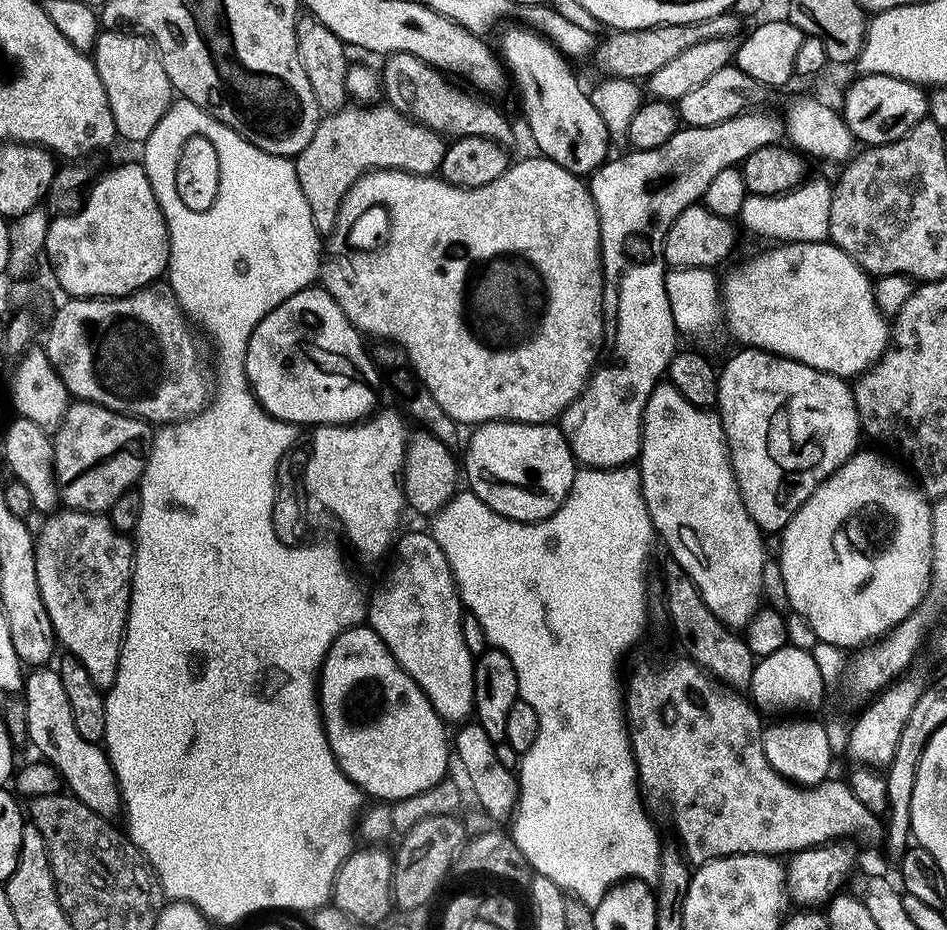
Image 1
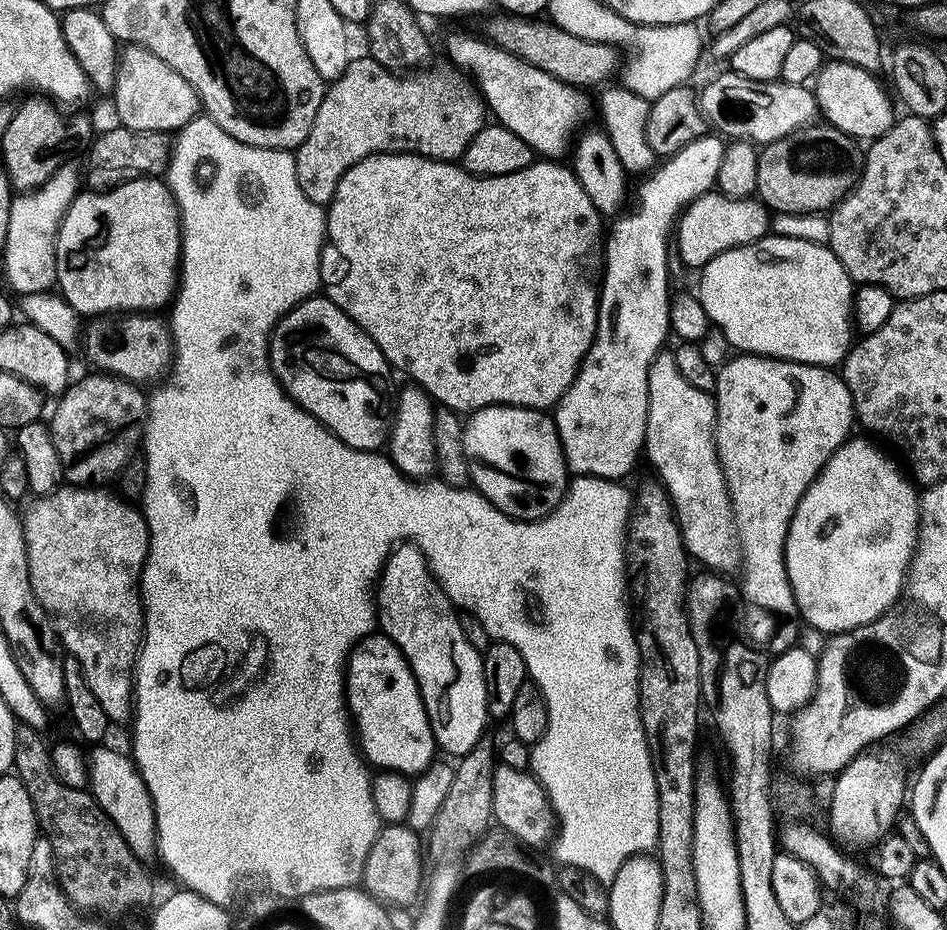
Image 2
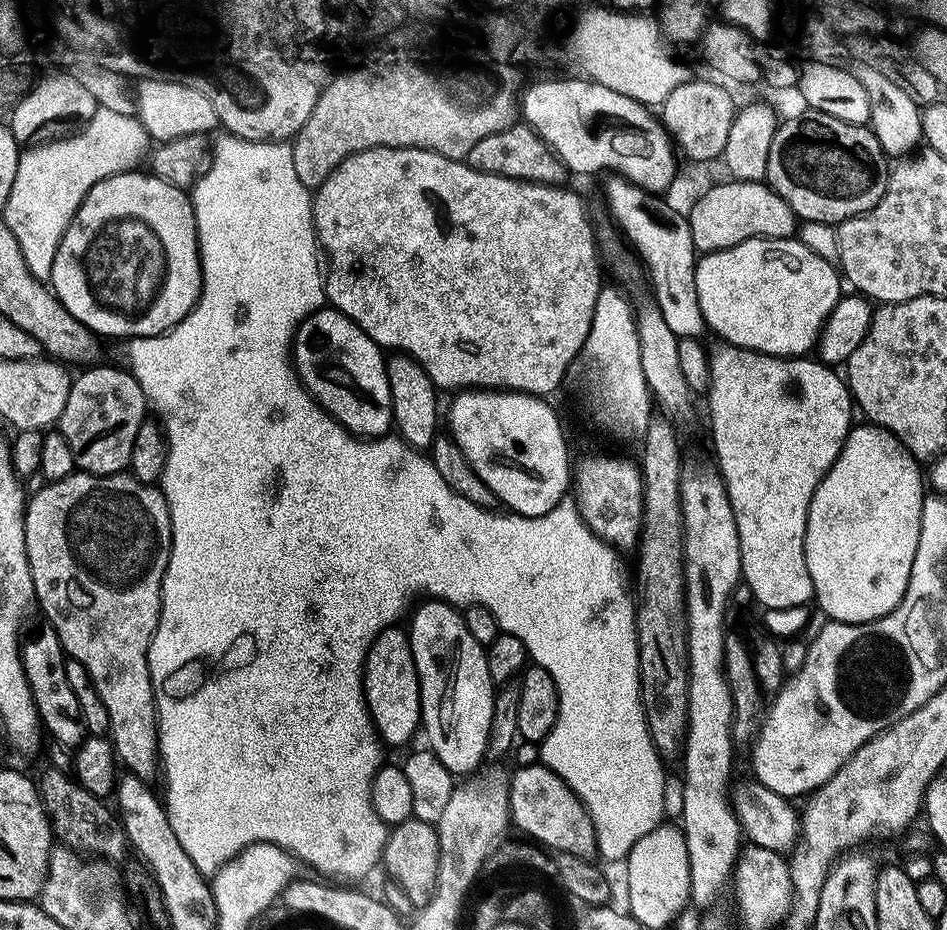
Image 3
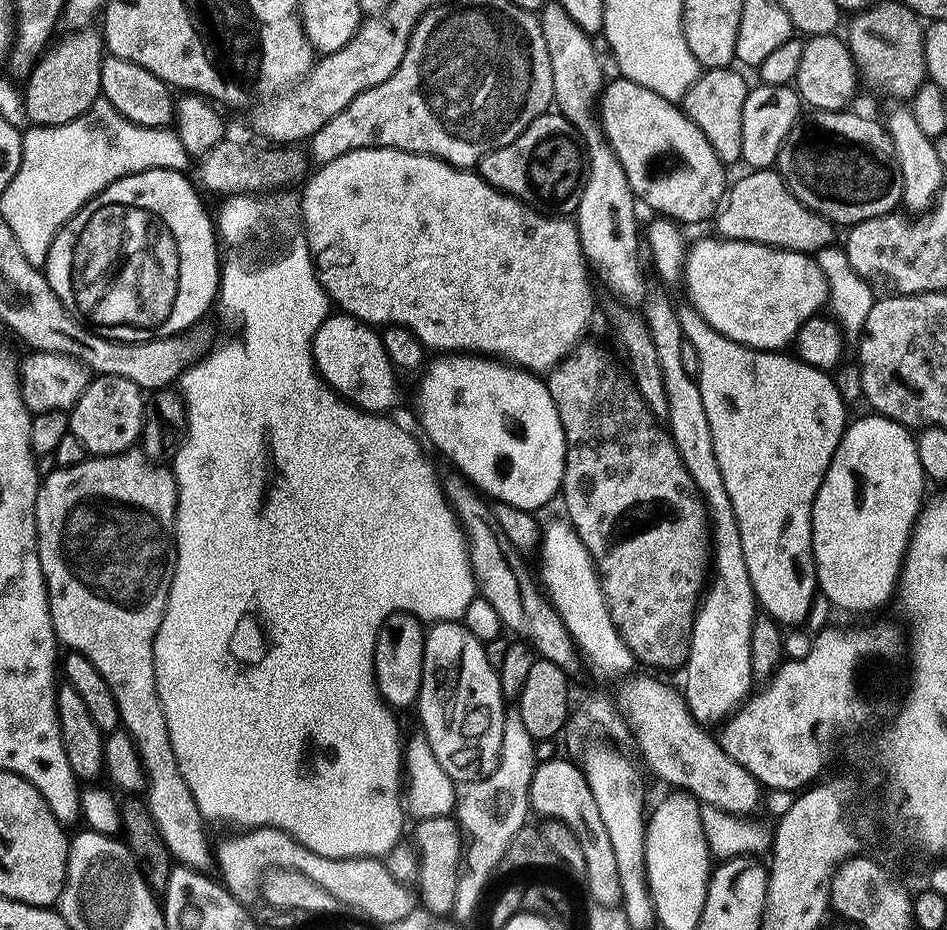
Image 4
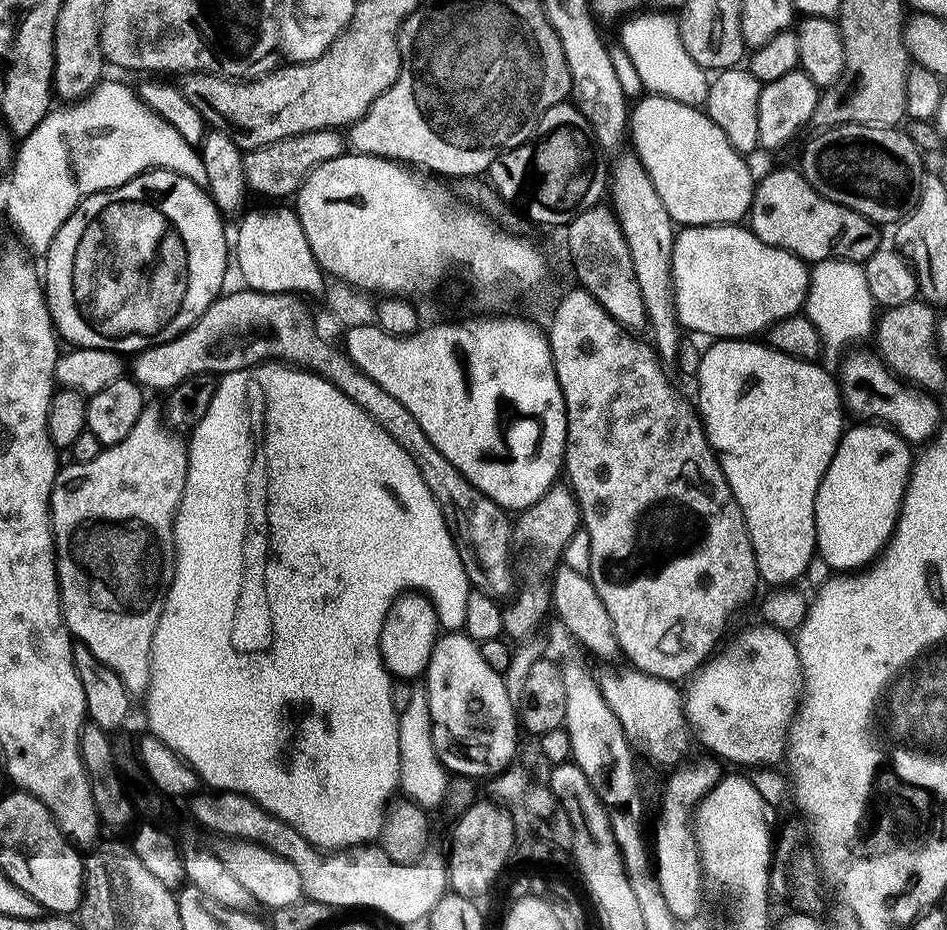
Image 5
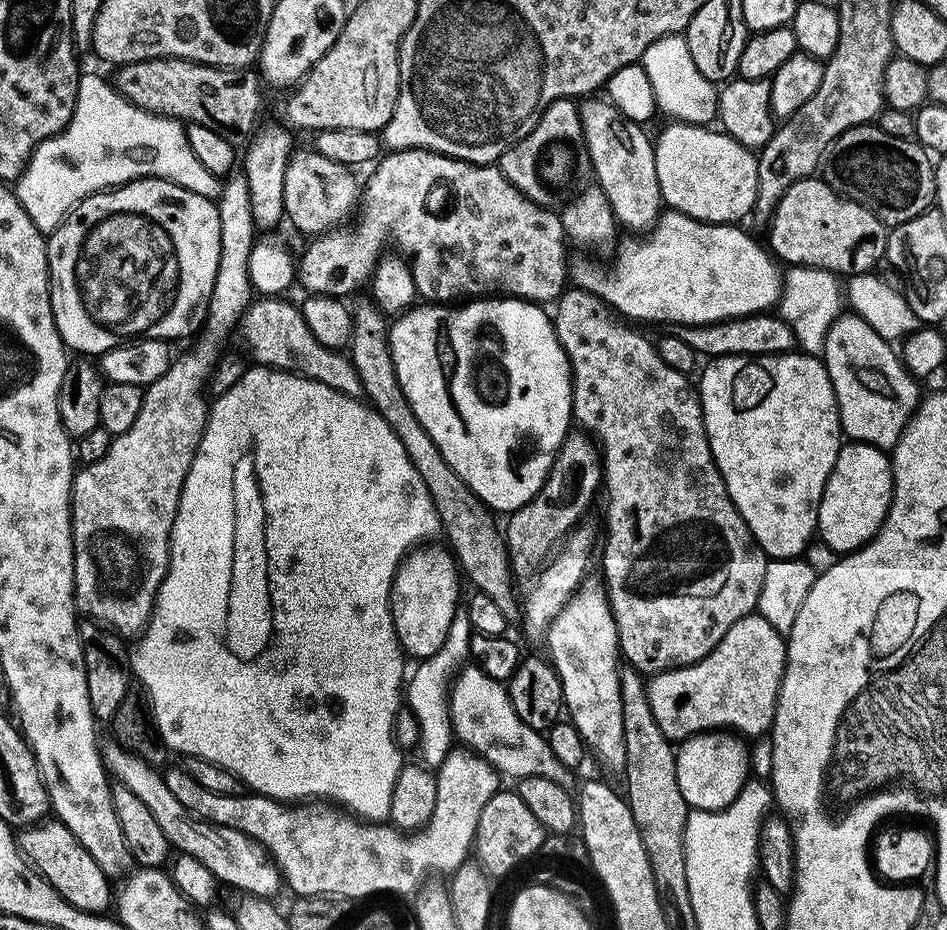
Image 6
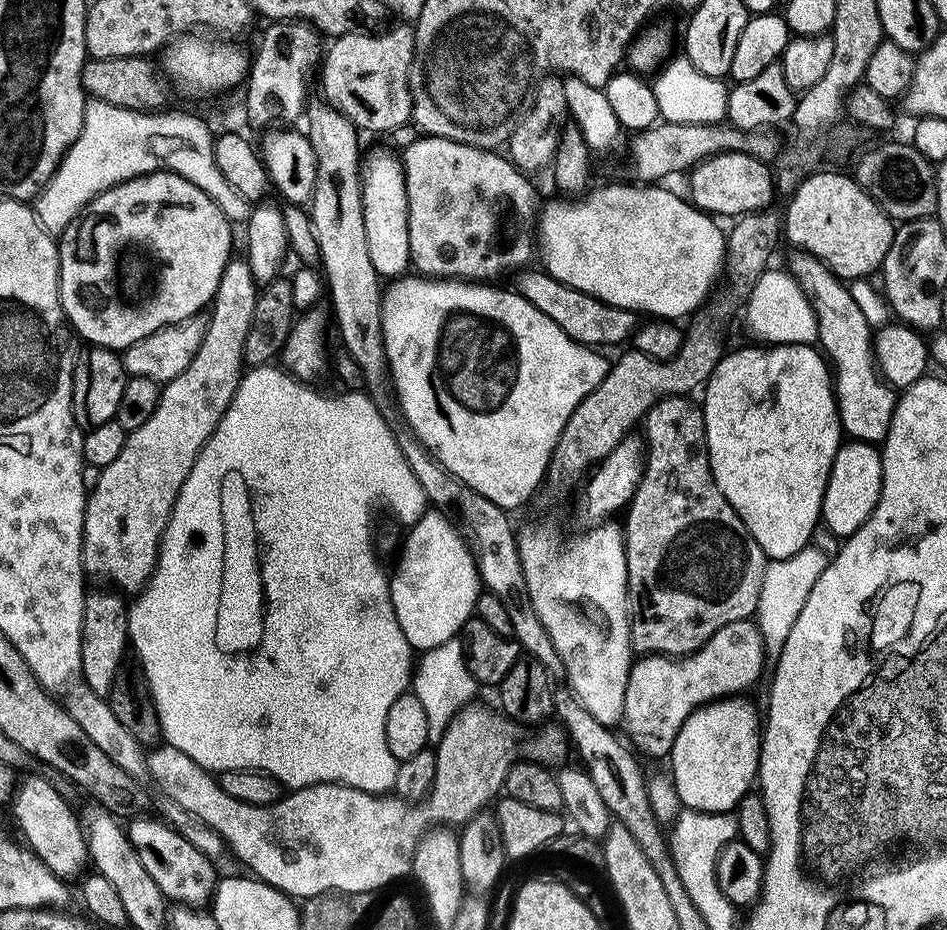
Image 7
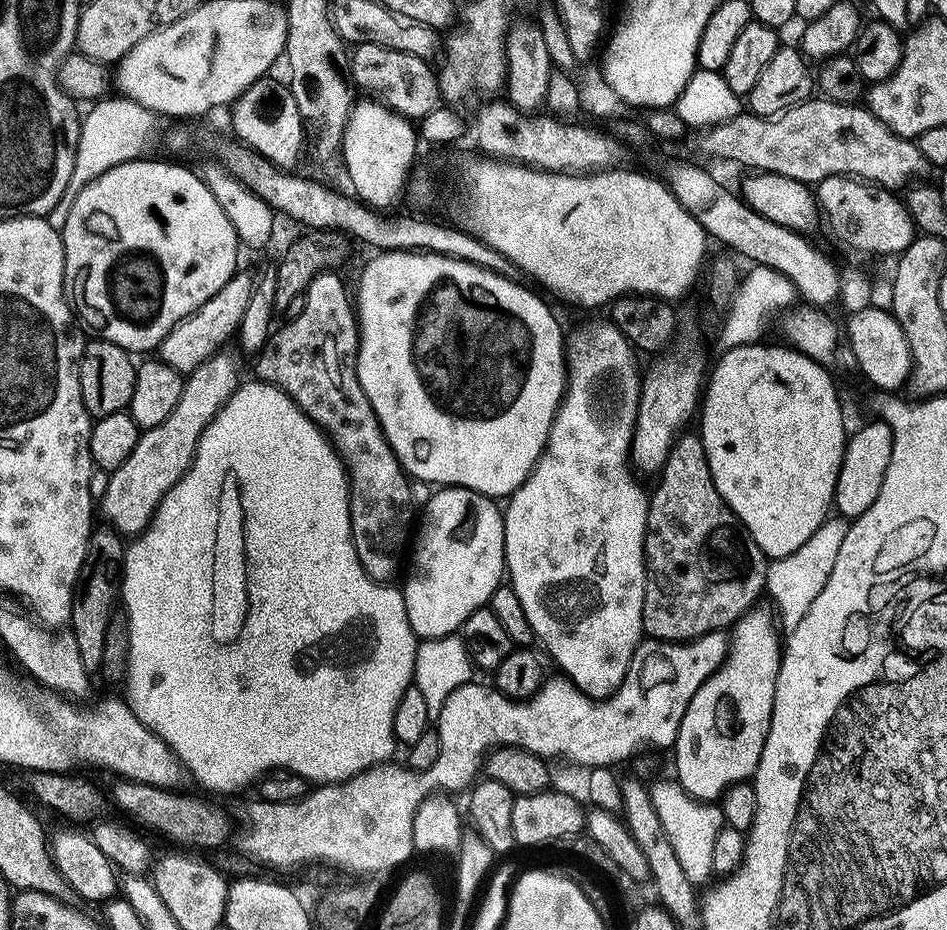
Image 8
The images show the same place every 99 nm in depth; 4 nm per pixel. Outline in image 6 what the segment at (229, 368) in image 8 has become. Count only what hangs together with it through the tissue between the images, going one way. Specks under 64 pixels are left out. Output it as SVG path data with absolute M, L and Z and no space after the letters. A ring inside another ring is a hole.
M236 170L231 173L221 183L220 194L215 201L218 210L218 218L220 219L220 253L218 254L218 274L214 278L214 290L208 299L208 313L204 316L202 325L202 334L195 337L196 345L189 350L185 356L177 355L172 361L172 365L166 370L166 374L162 374L162 378L158 378L152 384L144 388L144 397L142 398L142 410L138 410L138 418L134 418L134 426L130 426L130 430L126 430L121 436L113 436L110 450L106 450L106 454L102 454L102 458L98 458L98 462L83 465L72 477L72 541L74 542L74 594L76 595L76 607L81 613L84 612L89 621L95 622L105 629L111 630L121 638L139 637L144 629L148 627L148 620L152 617L152 608L156 604L156 598L160 595L160 587L168 573L168 559L172 553L172 527L174 526L174 518L178 510L178 502L180 495L184 489L186 482L186 474L190 474L190 466L194 462L194 454L200 445L200 439L204 433L204 427L208 421L208 410L210 407L209 397L204 397L204 392L208 388L208 377L212 375L212 367L216 365L216 361L222 355L222 349L225 347L224 338L234 332L239 325L241 317L244 316L249 304L254 299L254 289L251 278L248 277L248 267L250 266L251 248L258 238L258 229L252 218L250 210L250 192L248 183L244 177L243 171Z

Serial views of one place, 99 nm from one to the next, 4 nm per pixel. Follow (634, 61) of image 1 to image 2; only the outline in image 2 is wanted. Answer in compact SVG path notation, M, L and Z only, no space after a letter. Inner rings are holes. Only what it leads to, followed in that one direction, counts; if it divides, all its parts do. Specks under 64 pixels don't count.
M498 15L500 16L490 21L484 30L487 39L572 87L587 88L586 86L598 84L619 67L619 51L610 44L576 38L548 20L542 22L540 18L522 15Z

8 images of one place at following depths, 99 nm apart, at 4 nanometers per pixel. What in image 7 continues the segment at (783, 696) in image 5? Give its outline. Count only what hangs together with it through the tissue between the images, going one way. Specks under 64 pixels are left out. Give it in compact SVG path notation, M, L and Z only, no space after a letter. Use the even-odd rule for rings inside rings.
M751 619L739 620L738 622L730 622L730 626L722 626L722 630L718 630L718 634L714 634L714 638L710 638L697 652L691 652L688 656L646 656L641 655L639 659L633 663L632 669L628 672L628 681L626 682L626 694L624 695L624 715L622 717L622 728L628 731L628 736L645 752L648 756L664 756L667 757L671 753L674 746L674 738L678 738L678 730L682 730L682 722L686 722L686 718L690 718L690 714L695 708L701 708L703 704L710 704L713 700L723 700L729 696L739 696L747 693L747 688L752 688L760 680L760 675L764 672L764 664L766 665L766 657L764 654L764 643L762 642L762 634L756 629L755 623Z

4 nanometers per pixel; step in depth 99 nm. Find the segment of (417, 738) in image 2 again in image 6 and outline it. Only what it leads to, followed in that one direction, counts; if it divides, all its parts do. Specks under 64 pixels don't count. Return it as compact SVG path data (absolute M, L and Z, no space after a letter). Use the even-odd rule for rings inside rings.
M424 547L413 548L400 561L392 579L390 597L392 625L400 647L409 657L416 656L415 658L435 654L446 642L447 632L461 603L461 577L458 575L458 565L451 551L443 547L442 549Z

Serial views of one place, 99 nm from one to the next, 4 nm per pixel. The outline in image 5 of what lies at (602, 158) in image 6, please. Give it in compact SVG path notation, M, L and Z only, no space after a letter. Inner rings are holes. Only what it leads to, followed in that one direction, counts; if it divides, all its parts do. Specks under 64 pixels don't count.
M628 154L628 156L617 155L613 162L612 168L610 164L610 200L612 196L611 205L614 207L614 215L620 223L620 229L622 234L626 238L626 246L630 246L630 259L634 262L634 274L638 278L638 286L640 287L640 293L642 294L642 302L644 303L644 309L648 315L647 327L652 328L652 340L650 339L651 347L654 349L657 356L661 361L672 362L675 361L678 354L678 346L682 339L682 325L679 318L676 316L676 305L672 299L672 241L674 239L674 221L670 218L670 214L666 214L666 206L662 206L662 200L658 198L658 192L654 190L654 184L650 182L650 178L646 174L646 170L642 166L642 162L634 154Z

